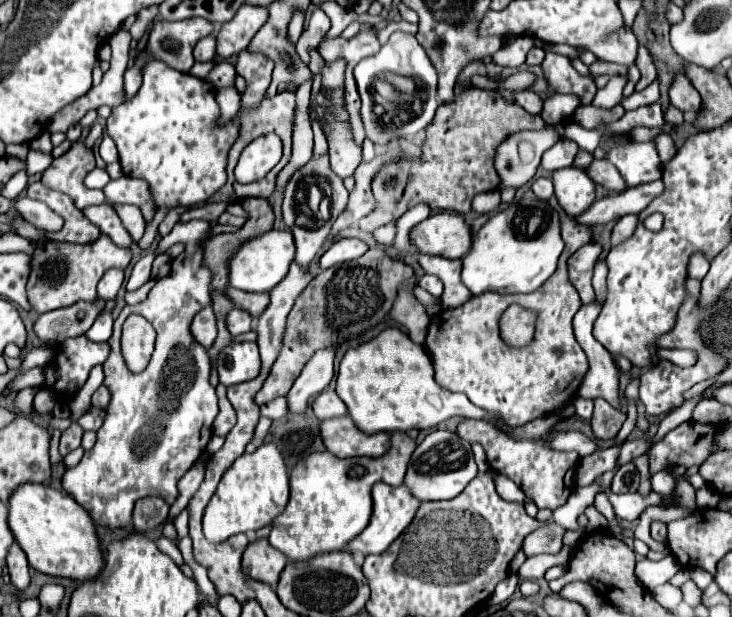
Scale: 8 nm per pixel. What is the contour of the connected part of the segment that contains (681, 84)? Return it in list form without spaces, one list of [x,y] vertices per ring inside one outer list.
[[[683,73],[675,75],[669,87],[669,101],[681,111],[697,111],[701,107],[701,95]]]

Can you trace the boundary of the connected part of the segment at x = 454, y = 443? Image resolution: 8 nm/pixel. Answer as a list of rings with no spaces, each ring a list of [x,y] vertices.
[[[437,429],[429,433],[423,439],[423,443],[413,451],[403,485],[407,485],[411,495],[417,497],[419,501],[441,501],[459,495],[475,475],[477,465],[473,459],[471,445],[451,431]]]

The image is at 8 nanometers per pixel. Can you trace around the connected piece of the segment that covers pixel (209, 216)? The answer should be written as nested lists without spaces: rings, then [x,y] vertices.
[[[219,203],[219,205],[201,205],[197,209],[191,209],[187,213],[183,213],[181,221],[189,221],[189,219],[205,219],[205,221],[217,221],[221,213],[225,213],[225,209],[229,207],[229,203]]]

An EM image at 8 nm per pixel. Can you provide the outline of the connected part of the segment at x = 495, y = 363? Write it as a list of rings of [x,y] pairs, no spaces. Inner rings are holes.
[[[555,199],[549,203],[561,215],[561,239],[565,243],[565,251],[561,253],[557,271],[549,277],[549,283],[545,283],[541,291],[533,291],[533,295],[497,295],[489,291],[457,309],[445,309],[433,317],[425,341],[433,357],[435,381],[449,391],[465,393],[477,407],[499,413],[511,427],[525,425],[537,417],[547,417],[569,405],[579,395],[579,385],[587,373],[587,355],[575,341],[571,325],[573,315],[581,309],[581,297],[567,279],[567,259],[591,241],[591,229],[565,215]],[[513,303],[539,313],[535,339],[521,349],[509,347],[499,337],[499,319]]]

